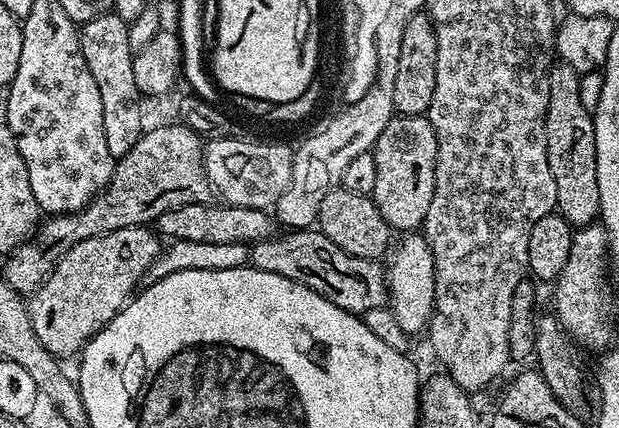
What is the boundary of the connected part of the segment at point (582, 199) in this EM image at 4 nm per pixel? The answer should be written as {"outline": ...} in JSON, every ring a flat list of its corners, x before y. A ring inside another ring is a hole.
{"outline":[[558,61,551,69,547,76,547,120,545,121,545,131,547,132,547,164,551,164,551,176,555,176,555,196,557,197,556,213,561,214,572,224,574,228,588,226,598,221,601,209,599,208,599,176,595,172,595,128,593,127,593,114,585,107,585,98,581,95,582,75,575,72,575,68,568,66,566,62]]}

